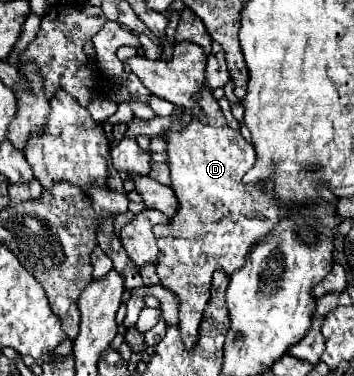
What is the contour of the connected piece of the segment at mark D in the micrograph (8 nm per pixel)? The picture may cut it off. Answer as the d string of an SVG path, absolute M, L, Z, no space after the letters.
M207 86L203 90L203 97L199 104L206 117L209 117L207 124L191 120L187 130L179 132L181 124L179 118L175 118L171 130L167 132L167 156L169 156L167 164L171 168L171 188L179 198L179 210L171 218L165 236L163 236L163 226L155 228L155 234L159 236L157 274L161 278L161 284L167 290L171 290L179 300L179 330L181 330L183 344L187 348L195 346L195 342L199 340L199 322L211 296L209 290L211 290L213 272L223 270L225 274L233 274L235 270L243 268L243 262L251 252L251 248L257 244L257 240L265 238L273 230L273 226L281 220L279 206L275 206L275 198L269 182L263 182L259 186L245 186L241 182L245 172L255 164L255 150L243 140L243 136L237 130L231 130L227 126L219 110L219 104Z

